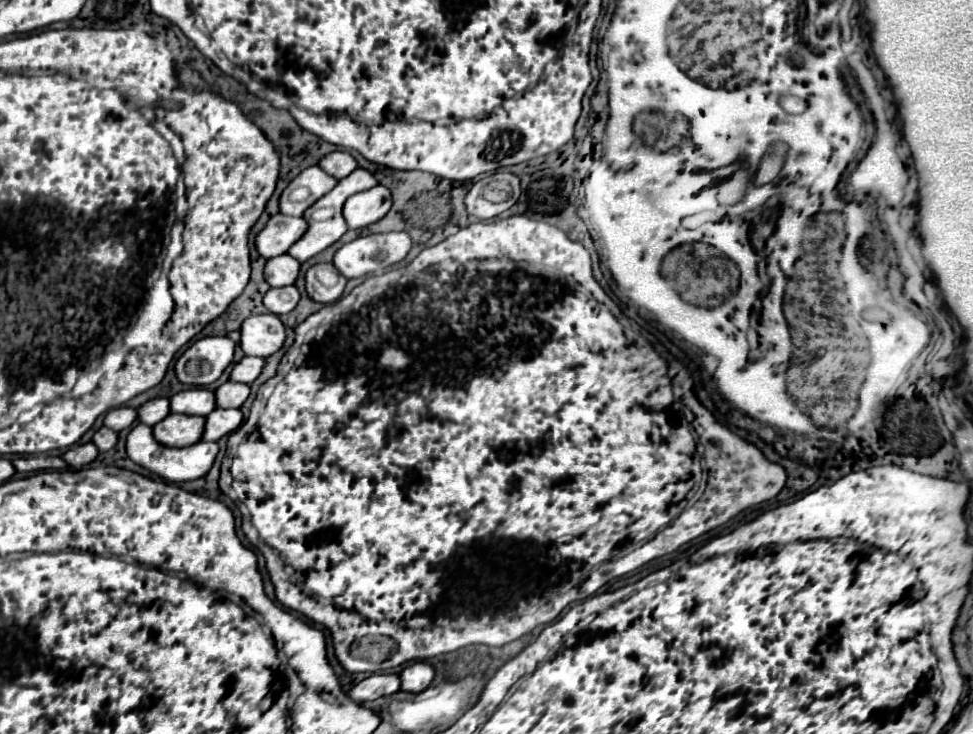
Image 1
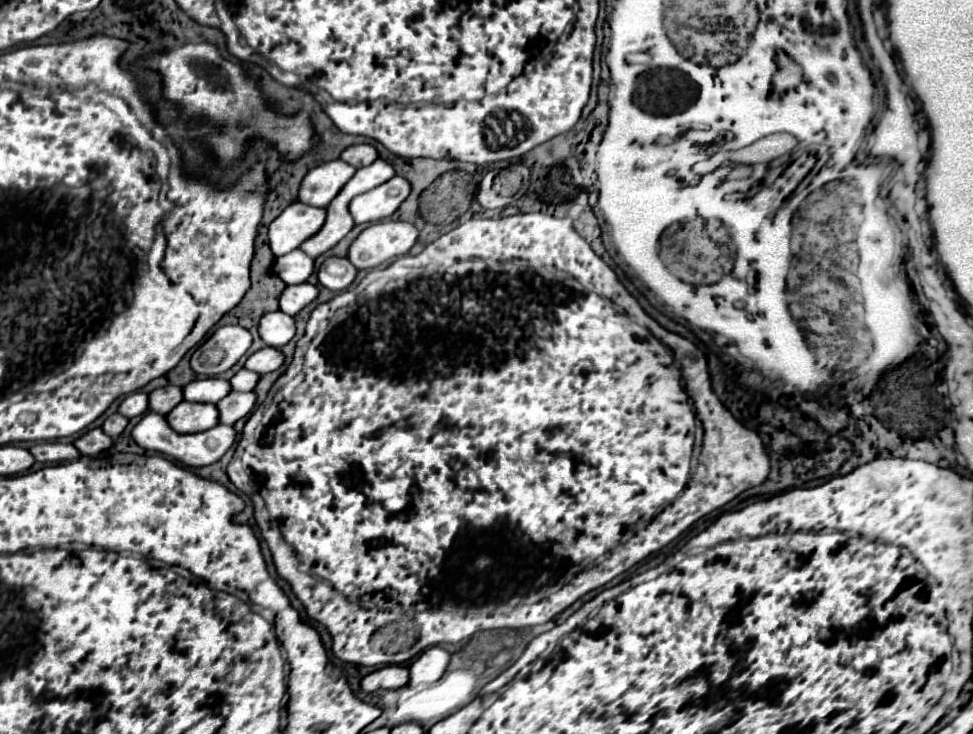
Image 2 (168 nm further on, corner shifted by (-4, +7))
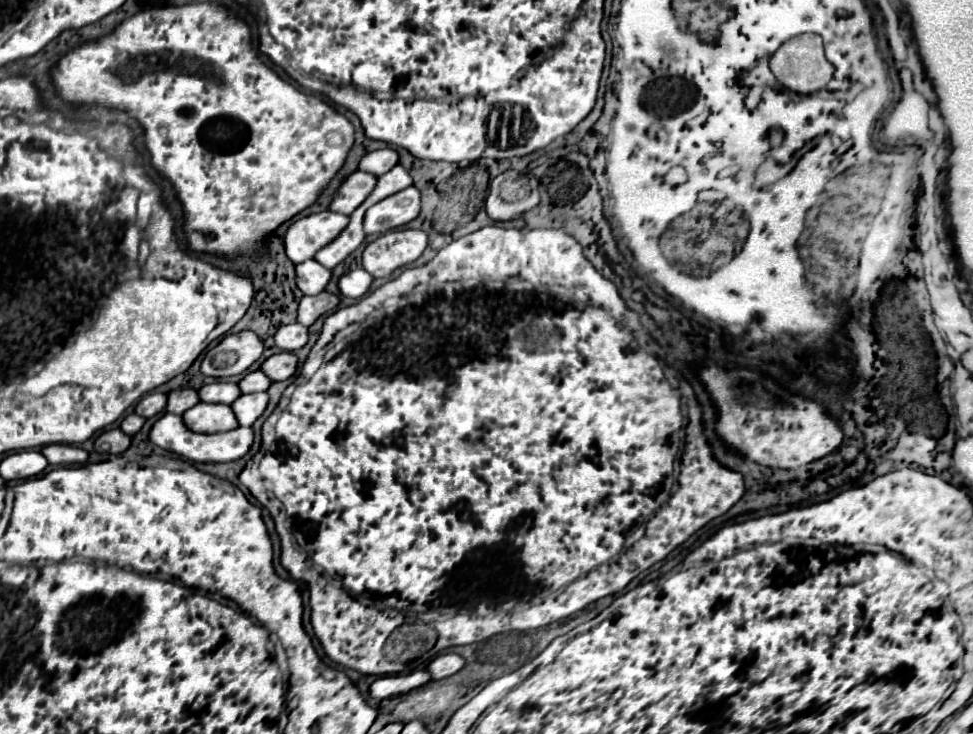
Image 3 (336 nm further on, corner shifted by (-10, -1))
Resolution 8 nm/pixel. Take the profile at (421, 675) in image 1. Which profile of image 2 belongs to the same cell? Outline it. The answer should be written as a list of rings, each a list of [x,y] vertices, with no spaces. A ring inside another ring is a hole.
[[[433,646],[429,650],[425,650],[413,664],[411,664],[411,678],[409,678],[409,688],[417,688],[421,684],[433,684],[437,682],[447,664],[449,664],[449,652],[443,650],[441,646]]]

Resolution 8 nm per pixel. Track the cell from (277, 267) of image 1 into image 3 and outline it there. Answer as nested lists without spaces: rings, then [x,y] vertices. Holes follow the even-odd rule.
[[[307,260],[297,268],[297,286],[303,294],[319,294],[325,290],[327,282],[331,280],[331,270],[321,266],[317,260]]]

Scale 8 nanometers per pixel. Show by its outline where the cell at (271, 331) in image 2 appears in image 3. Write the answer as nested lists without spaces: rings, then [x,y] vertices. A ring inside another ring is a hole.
[[[287,324],[275,334],[275,344],[281,350],[295,352],[307,344],[307,328],[303,324]]]

